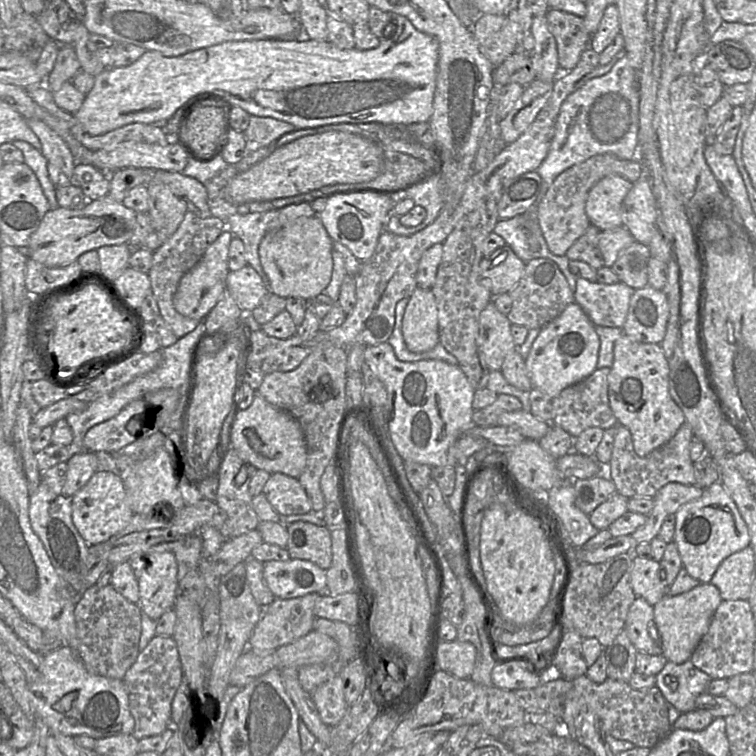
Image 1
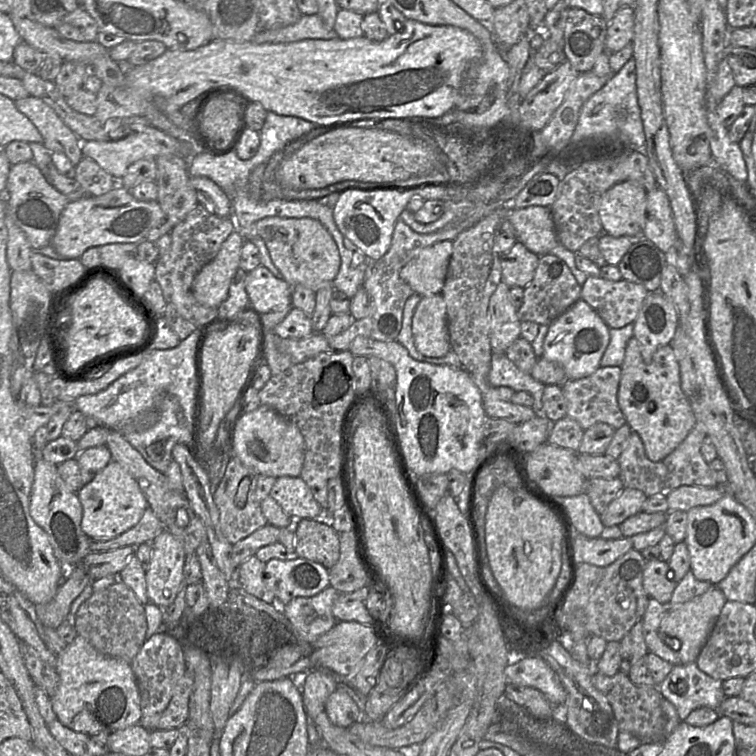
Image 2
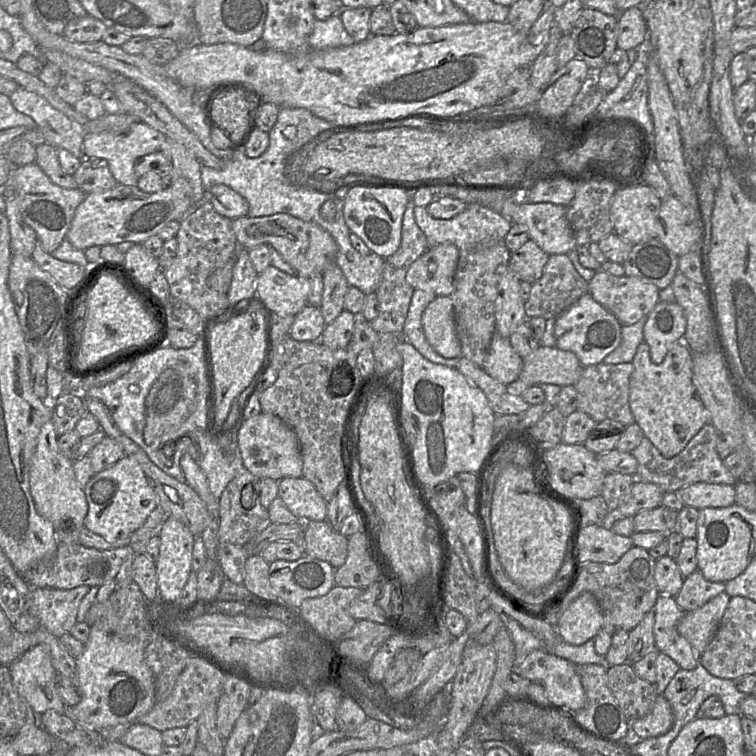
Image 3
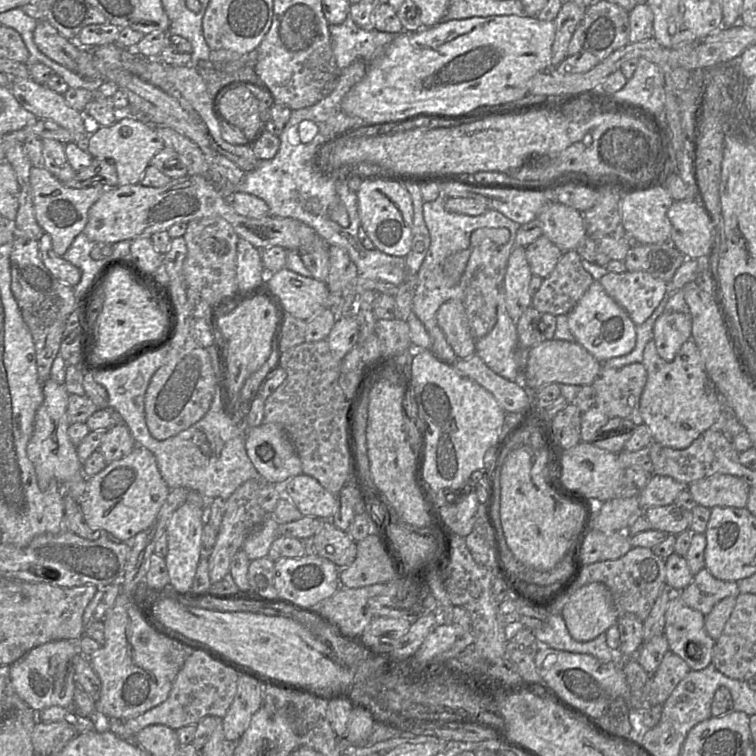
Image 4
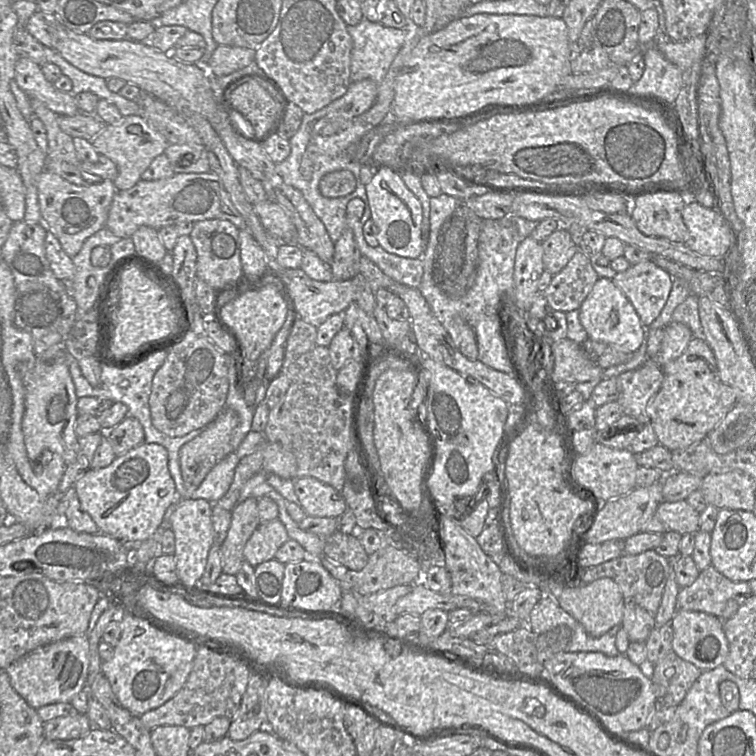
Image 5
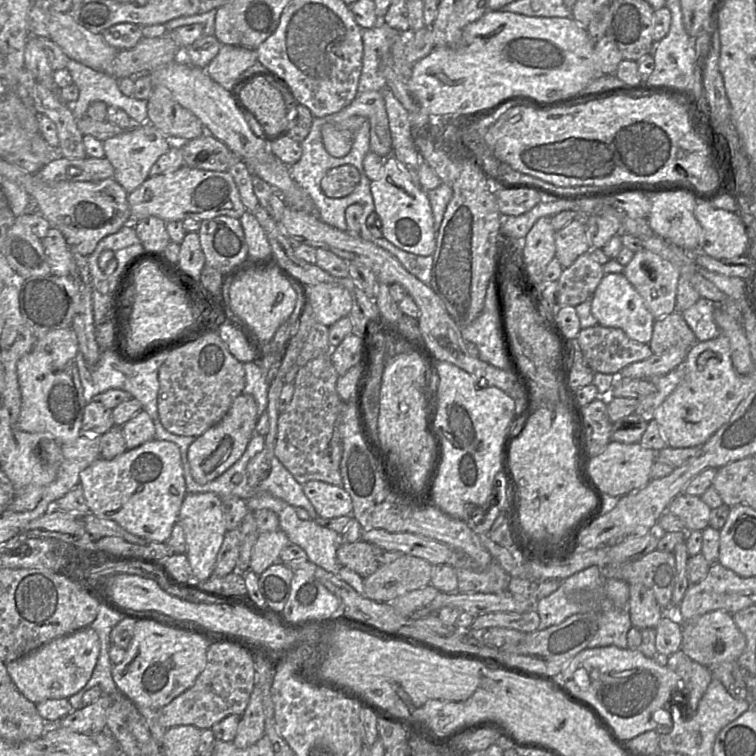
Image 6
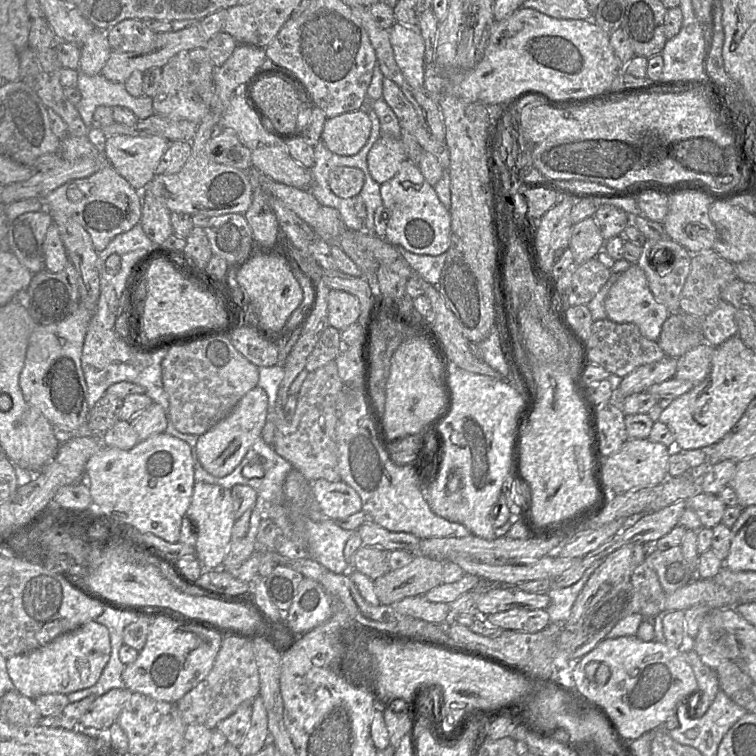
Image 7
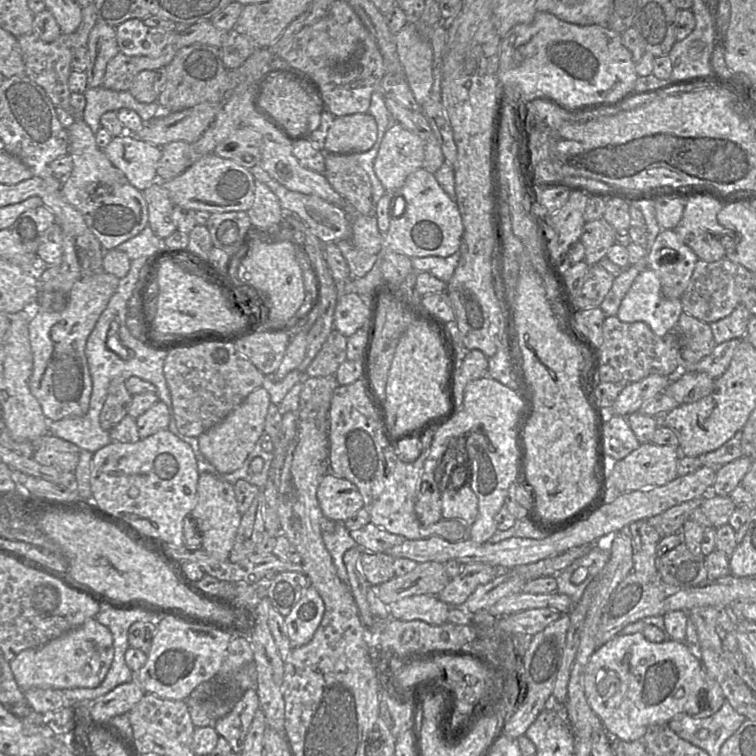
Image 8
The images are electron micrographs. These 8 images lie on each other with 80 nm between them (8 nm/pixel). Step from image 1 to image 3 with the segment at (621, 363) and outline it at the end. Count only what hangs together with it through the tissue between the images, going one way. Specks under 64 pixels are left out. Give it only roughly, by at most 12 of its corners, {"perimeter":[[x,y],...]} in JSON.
{"perimeter":[[681,341],[631,363],[636,424],[672,458],[710,423]]}

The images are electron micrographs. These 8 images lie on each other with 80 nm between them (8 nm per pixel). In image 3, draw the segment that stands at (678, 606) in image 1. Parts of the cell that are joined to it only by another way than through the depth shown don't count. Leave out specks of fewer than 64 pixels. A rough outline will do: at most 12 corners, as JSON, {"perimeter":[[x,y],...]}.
{"perimeter":[[723,592],[686,612],[678,633],[701,654],[731,597]]}

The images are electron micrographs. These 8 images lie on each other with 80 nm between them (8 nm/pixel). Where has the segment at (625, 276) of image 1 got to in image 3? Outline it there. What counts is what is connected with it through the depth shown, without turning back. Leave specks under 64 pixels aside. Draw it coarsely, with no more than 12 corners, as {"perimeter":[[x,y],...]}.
{"perimeter":[[659,239],[633,245],[625,275],[671,285],[679,256]]}

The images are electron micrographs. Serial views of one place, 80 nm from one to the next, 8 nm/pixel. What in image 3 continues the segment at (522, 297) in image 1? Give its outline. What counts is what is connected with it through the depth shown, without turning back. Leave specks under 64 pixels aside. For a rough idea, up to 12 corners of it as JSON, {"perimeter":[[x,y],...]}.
{"perimeter":[[551,254],[525,303],[556,319],[588,290],[566,254]]}

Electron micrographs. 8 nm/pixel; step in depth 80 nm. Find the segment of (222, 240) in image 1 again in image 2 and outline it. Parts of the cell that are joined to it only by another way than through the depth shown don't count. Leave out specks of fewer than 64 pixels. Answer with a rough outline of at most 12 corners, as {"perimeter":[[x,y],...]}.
{"perimeter":[[233,231],[195,276],[192,293],[218,307],[239,268],[245,239]]}

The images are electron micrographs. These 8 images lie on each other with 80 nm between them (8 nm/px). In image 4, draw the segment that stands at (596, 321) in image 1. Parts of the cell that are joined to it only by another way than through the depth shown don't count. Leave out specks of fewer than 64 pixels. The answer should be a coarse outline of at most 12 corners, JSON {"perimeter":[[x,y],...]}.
{"perimeter":[[643,271],[599,282],[636,325],[653,314],[668,283]]}

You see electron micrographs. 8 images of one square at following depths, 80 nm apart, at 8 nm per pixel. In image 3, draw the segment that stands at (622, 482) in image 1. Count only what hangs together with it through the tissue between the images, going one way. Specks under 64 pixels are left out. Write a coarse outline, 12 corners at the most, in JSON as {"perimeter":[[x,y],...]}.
{"perimeter":[[710,423],[664,458],[646,437],[631,453],[636,482],[665,493],[735,485],[732,448]]}

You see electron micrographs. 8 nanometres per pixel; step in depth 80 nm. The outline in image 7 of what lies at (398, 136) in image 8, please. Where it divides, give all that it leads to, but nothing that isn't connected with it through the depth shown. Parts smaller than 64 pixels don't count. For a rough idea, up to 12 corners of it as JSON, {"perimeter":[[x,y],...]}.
{"perimeter":[[381,137],[367,155],[369,173],[380,184],[406,160],[403,142]]}

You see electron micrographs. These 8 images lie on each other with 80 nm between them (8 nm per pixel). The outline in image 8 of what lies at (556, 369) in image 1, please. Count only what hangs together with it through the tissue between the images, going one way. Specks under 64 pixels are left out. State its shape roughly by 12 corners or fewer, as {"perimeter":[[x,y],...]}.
{"perimeter":[[642,271],[616,316],[659,337],[675,330],[680,298],[666,298],[657,274]]}

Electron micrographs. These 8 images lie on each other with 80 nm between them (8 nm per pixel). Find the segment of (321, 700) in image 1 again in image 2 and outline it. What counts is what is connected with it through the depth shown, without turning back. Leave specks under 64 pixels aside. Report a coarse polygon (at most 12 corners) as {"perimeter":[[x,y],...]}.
{"perimeter":[[343,686],[328,697],[325,713],[333,725],[349,728],[363,712]]}

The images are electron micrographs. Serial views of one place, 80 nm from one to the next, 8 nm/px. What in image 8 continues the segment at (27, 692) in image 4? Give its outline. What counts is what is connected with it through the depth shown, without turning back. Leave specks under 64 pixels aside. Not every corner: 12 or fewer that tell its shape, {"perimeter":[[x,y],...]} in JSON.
{"perimeter":[[95,618],[9,665],[18,687],[94,688],[114,659]]}

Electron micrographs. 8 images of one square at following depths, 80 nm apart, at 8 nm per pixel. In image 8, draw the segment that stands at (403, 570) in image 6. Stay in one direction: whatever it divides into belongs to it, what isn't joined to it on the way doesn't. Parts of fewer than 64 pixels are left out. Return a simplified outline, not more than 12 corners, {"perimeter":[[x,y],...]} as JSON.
{"perimeter":[[421,562],[374,586],[385,604],[437,596],[451,580],[444,564]]}

